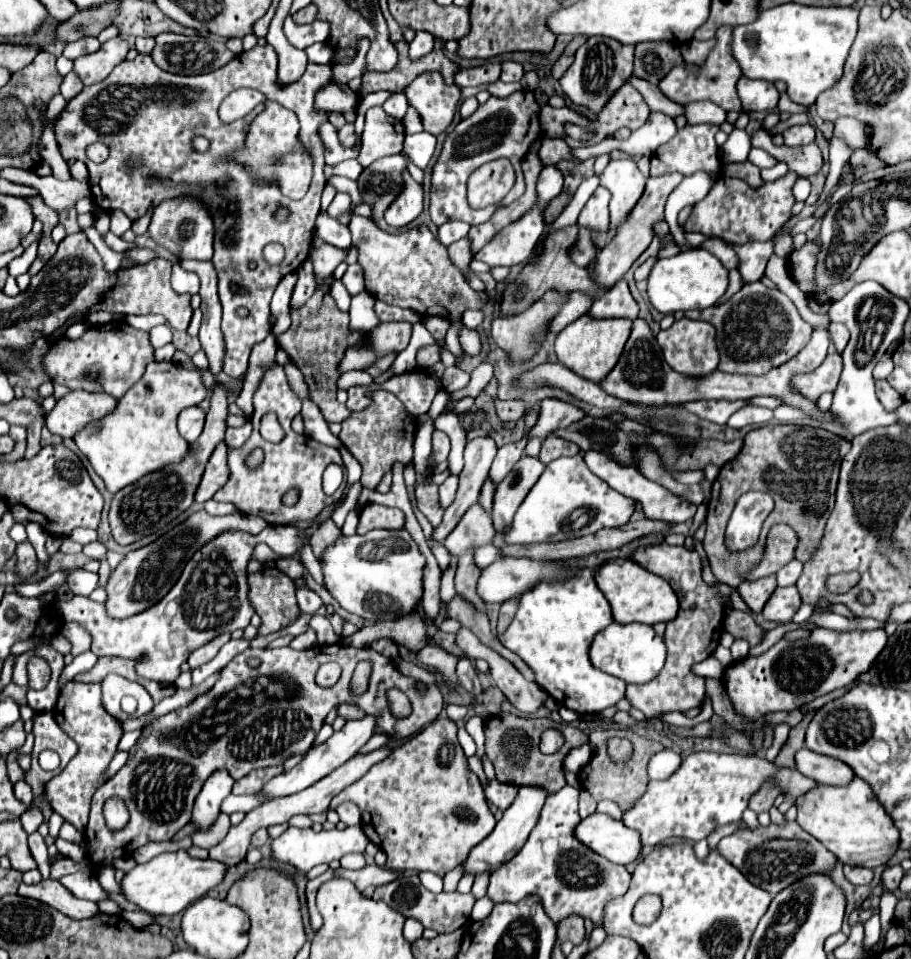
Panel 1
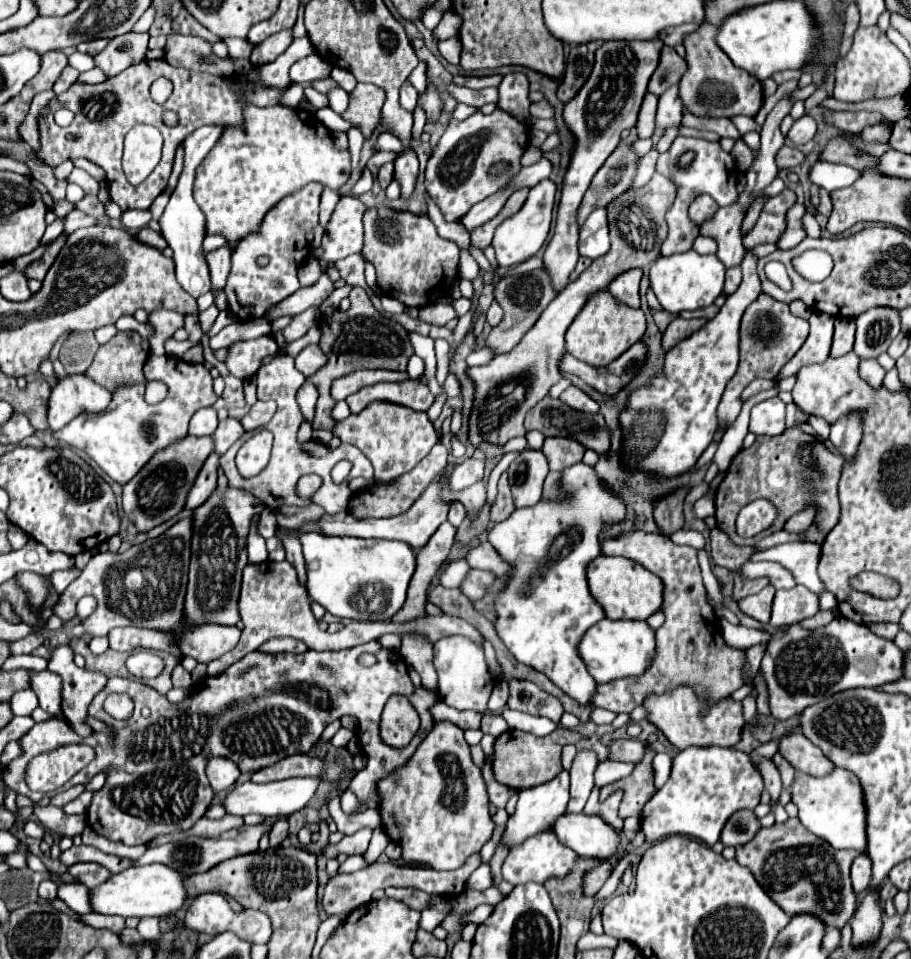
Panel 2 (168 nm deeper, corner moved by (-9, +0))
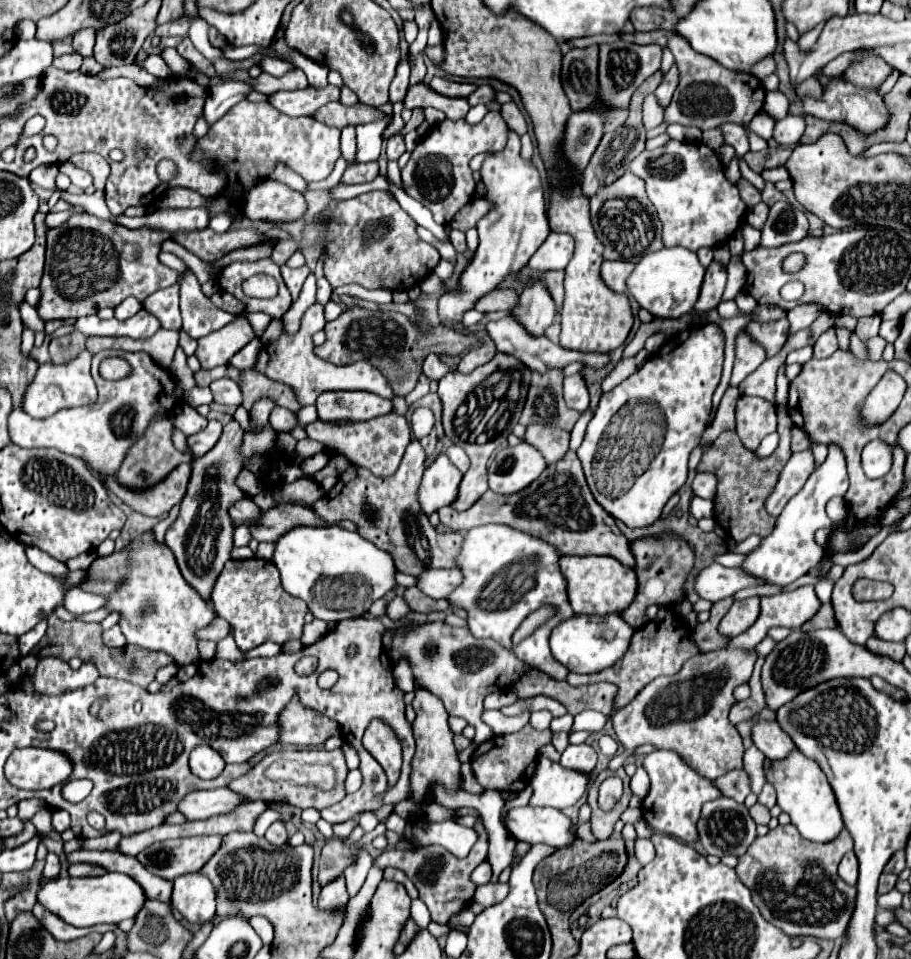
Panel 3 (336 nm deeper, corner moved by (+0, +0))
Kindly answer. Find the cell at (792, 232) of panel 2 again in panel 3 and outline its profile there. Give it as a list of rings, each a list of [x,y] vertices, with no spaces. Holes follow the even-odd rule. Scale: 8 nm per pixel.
[[[779,201],[771,205],[769,219],[761,231],[761,247],[781,247],[785,243],[801,241],[807,237],[807,217],[803,211],[795,209],[789,201]]]

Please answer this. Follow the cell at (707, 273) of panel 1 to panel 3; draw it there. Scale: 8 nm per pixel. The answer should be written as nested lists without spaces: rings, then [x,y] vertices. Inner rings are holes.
[[[681,247],[667,249],[645,255],[627,279],[629,293],[639,301],[643,309],[655,317],[681,317],[693,309],[699,299],[701,285],[705,277],[705,267],[699,263],[697,253]]]

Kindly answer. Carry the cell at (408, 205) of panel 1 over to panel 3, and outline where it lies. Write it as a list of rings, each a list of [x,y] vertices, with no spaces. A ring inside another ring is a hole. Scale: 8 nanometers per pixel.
[[[393,135],[387,143],[387,157],[391,161],[397,161],[401,155],[405,153],[405,143],[403,143],[403,137],[401,135]]]

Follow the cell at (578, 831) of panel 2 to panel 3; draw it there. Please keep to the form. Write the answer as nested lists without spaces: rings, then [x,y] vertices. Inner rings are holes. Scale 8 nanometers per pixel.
[[[517,807],[507,813],[507,831],[531,845],[545,843],[549,847],[569,847],[577,839],[573,823],[567,815],[549,807]]]

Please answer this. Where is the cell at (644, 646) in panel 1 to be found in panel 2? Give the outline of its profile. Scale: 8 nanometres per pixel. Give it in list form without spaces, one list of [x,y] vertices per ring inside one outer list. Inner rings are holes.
[[[602,619],[578,643],[578,653],[582,655],[582,661],[588,667],[588,673],[598,683],[608,683],[618,677],[630,677],[630,675],[642,675],[646,667],[652,663],[652,657],[656,653],[654,647],[654,629],[646,625],[646,621],[610,621]]]

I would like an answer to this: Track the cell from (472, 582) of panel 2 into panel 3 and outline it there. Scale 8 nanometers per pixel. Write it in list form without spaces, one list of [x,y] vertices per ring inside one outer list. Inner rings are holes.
[[[429,569],[419,575],[417,587],[433,599],[443,599],[449,597],[461,583],[463,575],[459,569]]]

